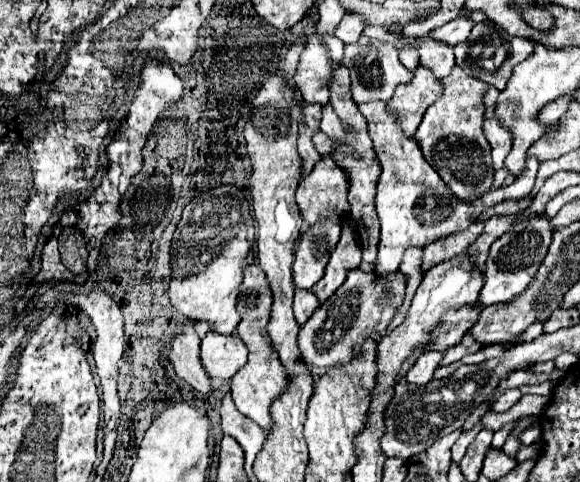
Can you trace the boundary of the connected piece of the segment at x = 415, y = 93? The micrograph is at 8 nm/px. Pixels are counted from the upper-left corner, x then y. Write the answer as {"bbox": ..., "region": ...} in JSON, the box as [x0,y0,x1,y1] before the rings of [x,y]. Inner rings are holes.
{"bbox":[387,66,441,136],"region":[[[423,66],[413,72],[411,84],[397,86],[393,98],[387,102],[387,110],[407,136],[415,134],[427,106],[431,106],[437,96],[441,96],[439,86],[441,82],[433,78],[433,74],[429,74],[429,70]]]}

